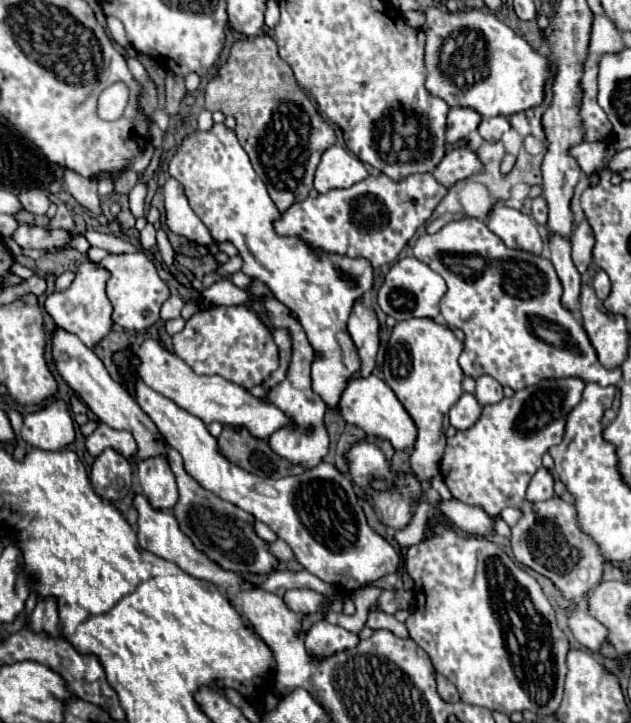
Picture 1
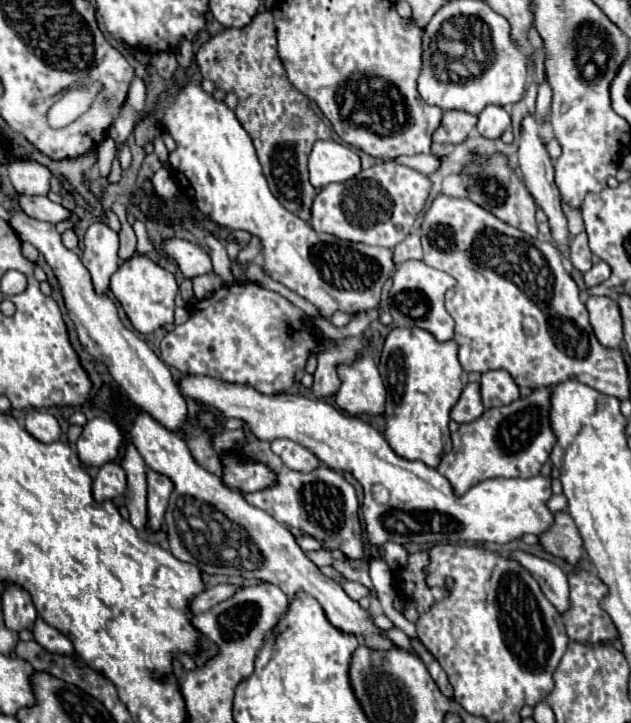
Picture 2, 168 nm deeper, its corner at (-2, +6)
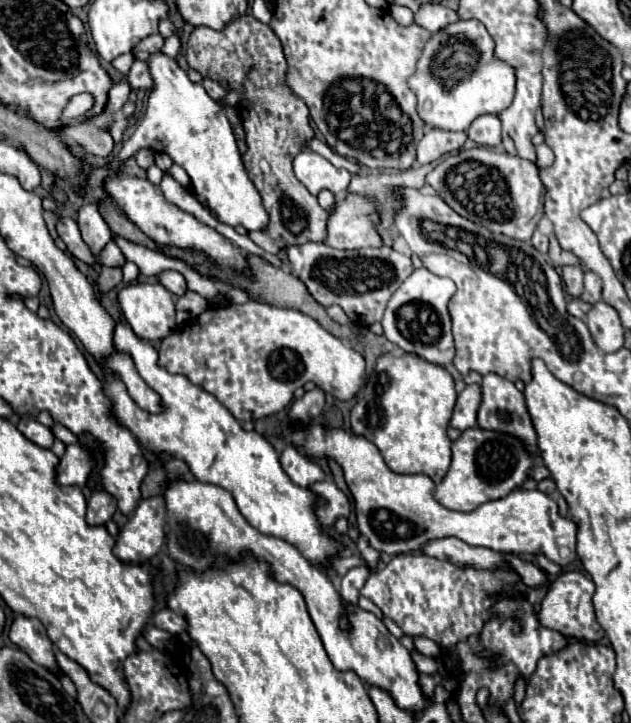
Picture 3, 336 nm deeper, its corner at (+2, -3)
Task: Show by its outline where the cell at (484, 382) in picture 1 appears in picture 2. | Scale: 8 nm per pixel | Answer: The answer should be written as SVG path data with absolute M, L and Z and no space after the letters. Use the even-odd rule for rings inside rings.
M503 369L497 371L485 371L481 375L481 397L485 409L491 409L495 405L507 405L515 399L519 399L519 389L511 381L509 373L503 373Z

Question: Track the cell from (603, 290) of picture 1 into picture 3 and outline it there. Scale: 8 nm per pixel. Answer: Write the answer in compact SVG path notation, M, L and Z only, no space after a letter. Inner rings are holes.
M585 272L585 290L581 294L581 300L587 304L595 304L601 300L601 282L595 272Z

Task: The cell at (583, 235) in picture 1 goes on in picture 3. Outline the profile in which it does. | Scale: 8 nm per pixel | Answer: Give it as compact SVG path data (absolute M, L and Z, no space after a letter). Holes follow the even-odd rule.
M565 266L561 272L565 292L573 298L579 298L583 292L583 270L579 266Z

